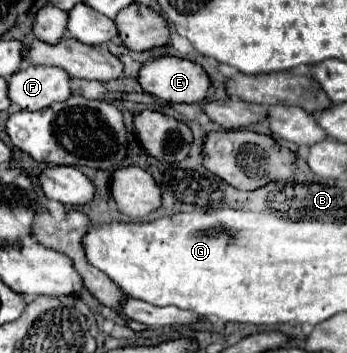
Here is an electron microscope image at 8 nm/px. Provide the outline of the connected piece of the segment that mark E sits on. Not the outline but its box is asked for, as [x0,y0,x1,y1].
[137,55,209,103]

